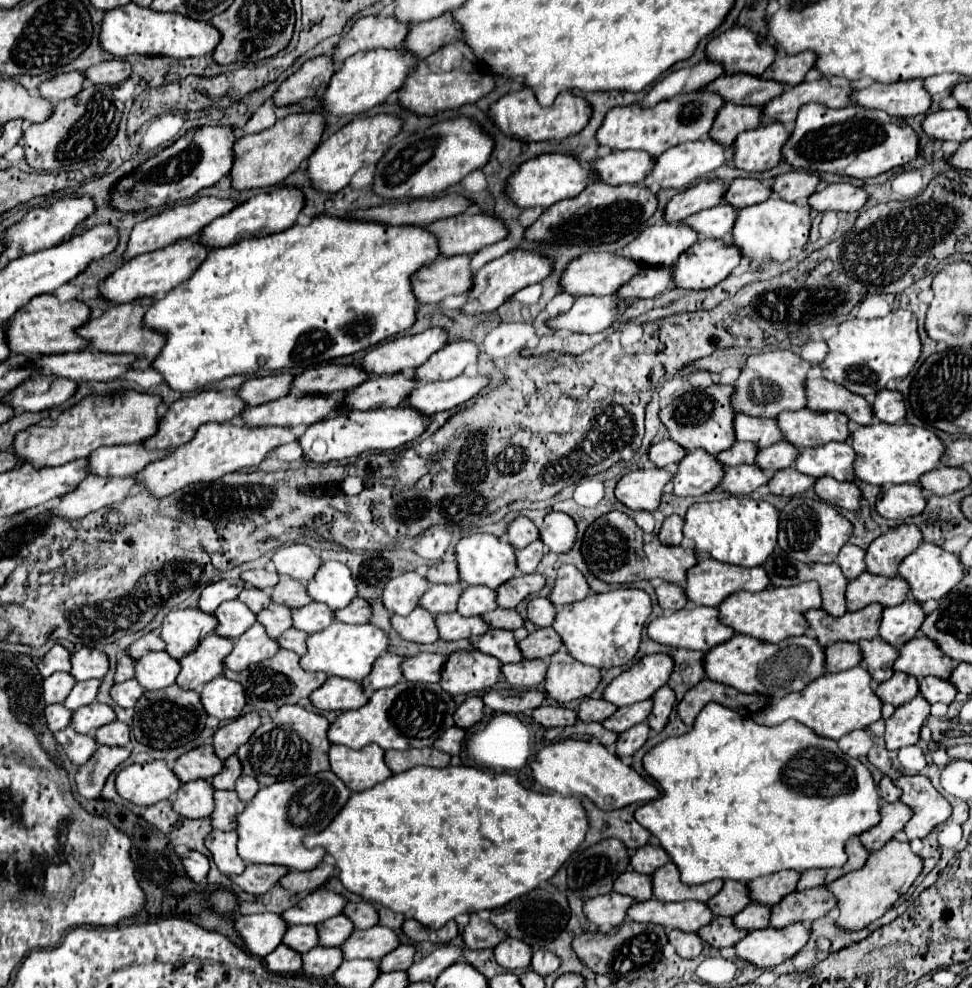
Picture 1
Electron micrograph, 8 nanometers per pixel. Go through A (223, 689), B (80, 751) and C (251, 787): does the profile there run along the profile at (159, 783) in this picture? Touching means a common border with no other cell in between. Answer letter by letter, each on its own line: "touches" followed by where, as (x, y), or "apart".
A: apart
B: apart
C: apart

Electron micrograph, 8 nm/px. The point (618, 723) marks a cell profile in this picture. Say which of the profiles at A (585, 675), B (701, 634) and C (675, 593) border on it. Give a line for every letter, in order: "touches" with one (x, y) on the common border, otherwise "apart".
A: apart
B: apart
C: apart

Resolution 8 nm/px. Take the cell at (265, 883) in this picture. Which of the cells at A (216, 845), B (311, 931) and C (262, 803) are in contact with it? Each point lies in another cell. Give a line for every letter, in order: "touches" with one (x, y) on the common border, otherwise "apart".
A: touches (241, 872)
B: apart
C: touches (270, 864)

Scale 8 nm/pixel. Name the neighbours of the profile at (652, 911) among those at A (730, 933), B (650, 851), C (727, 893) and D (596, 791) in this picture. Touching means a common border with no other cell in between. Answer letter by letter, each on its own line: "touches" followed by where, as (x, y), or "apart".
A: touches (706, 924)
B: apart
C: touches (710, 909)
D: apart

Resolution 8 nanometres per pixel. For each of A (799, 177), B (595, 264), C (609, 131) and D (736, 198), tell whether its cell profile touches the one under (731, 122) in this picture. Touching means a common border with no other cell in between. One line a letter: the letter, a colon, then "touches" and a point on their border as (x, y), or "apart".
A: apart
B: apart
C: touches (714, 118)
D: apart

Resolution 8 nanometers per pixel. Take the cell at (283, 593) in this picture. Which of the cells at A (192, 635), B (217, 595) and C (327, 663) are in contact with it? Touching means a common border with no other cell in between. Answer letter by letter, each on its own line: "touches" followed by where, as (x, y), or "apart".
A: apart
B: apart
C: apart

